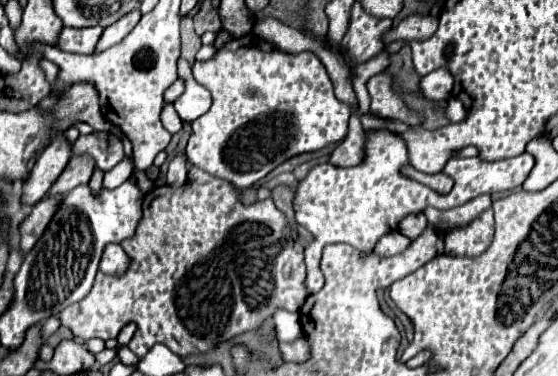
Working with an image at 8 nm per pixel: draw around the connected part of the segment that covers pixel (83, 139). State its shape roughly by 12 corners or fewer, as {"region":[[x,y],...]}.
{"region":[[110,133],[80,135],[74,155],[88,153],[106,173],[126,155]]}

